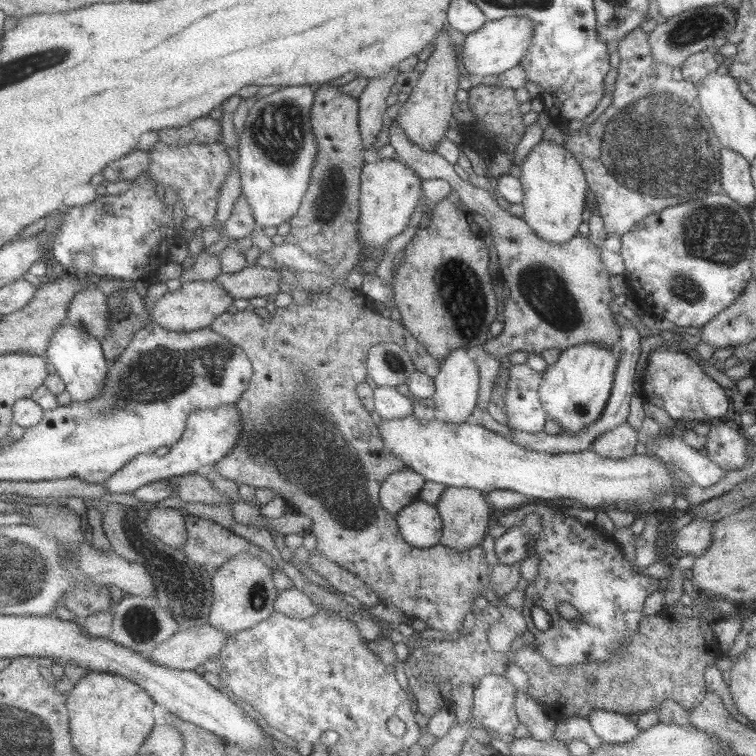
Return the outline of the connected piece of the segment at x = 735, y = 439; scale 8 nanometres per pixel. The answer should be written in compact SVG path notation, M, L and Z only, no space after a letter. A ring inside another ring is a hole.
M730 418L709 421L709 431L704 435L706 457L714 462L721 470L737 470L747 465L747 440L740 432L736 422Z

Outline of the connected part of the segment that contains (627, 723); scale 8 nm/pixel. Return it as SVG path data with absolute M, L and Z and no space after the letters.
M595 709L588 714L587 720L591 725L591 731L605 744L631 742L641 732L626 715L618 712Z

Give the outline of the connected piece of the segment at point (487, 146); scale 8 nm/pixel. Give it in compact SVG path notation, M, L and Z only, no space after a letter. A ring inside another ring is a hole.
M474 79L473 86L466 89L468 94L467 106L468 110L475 116L475 121L469 123L469 128L467 130L462 130L460 127L460 132L463 137L463 142L461 148L468 148L475 151L475 153L484 156L487 153L505 153L509 159L514 163L514 151L515 146L521 142L521 140L526 140L527 138L523 136L523 132L526 130L526 126L522 122L522 114L519 112L520 103L514 95L514 90L512 88L498 87L497 85L485 85L479 82L478 79ZM496 141L505 142L505 148L500 148Z

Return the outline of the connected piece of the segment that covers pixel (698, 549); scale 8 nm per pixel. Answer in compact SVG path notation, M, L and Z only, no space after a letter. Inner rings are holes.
M693 517L690 522L673 533L673 544L669 547L679 556L703 554L712 541L714 520Z

